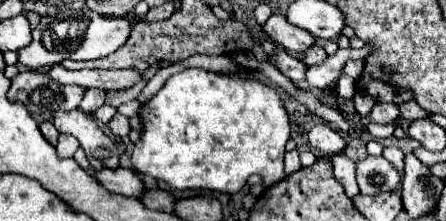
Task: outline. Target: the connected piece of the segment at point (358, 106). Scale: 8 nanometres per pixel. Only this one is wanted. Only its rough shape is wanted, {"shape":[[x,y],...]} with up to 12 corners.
{"shape":[[365,92],[353,98],[359,116],[367,116],[375,106],[375,100]]}

